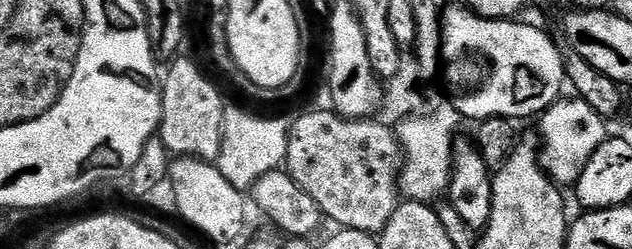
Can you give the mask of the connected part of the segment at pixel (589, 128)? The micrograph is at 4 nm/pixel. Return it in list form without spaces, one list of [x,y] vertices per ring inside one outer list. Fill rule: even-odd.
[[[562,97],[552,103],[540,116],[539,150],[541,152],[541,168],[548,173],[549,178],[558,185],[575,185],[587,169],[587,161],[595,157],[595,149],[603,145],[607,138],[607,121],[599,115],[587,101],[578,97]]]

